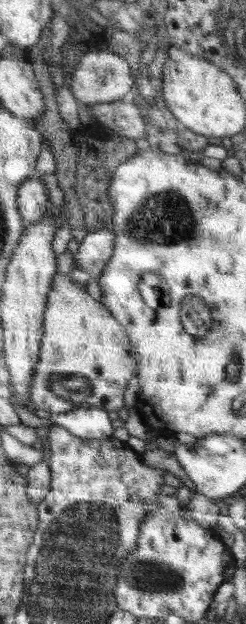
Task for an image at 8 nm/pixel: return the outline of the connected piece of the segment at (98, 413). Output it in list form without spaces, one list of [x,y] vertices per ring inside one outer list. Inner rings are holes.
[[[99,407],[75,409],[61,414],[51,413],[49,420],[55,426],[69,429],[74,436],[88,440],[103,440],[112,437],[113,424],[108,412]]]

